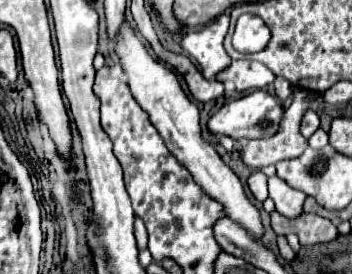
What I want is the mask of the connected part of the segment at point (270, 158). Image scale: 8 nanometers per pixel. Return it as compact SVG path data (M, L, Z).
M295 90L293 104L285 110L281 130L275 134L275 138L265 140L249 140L241 148L241 158L251 170L261 170L269 164L277 164L281 160L291 160L303 154L307 148L307 140L299 132L301 116L307 112L309 104L323 104L321 92L303 92Z

